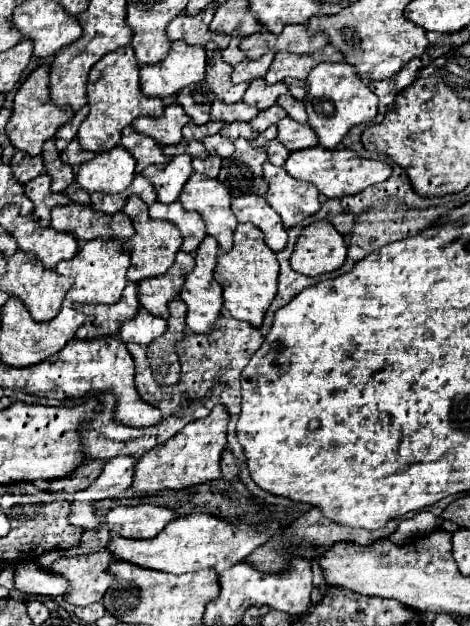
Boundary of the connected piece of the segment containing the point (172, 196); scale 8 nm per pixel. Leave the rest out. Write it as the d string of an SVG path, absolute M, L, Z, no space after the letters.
M179 154L167 164L151 164L141 172L157 190L157 200L163 204L171 204L179 198L179 192L183 190L183 184L193 174L191 168L191 156Z

